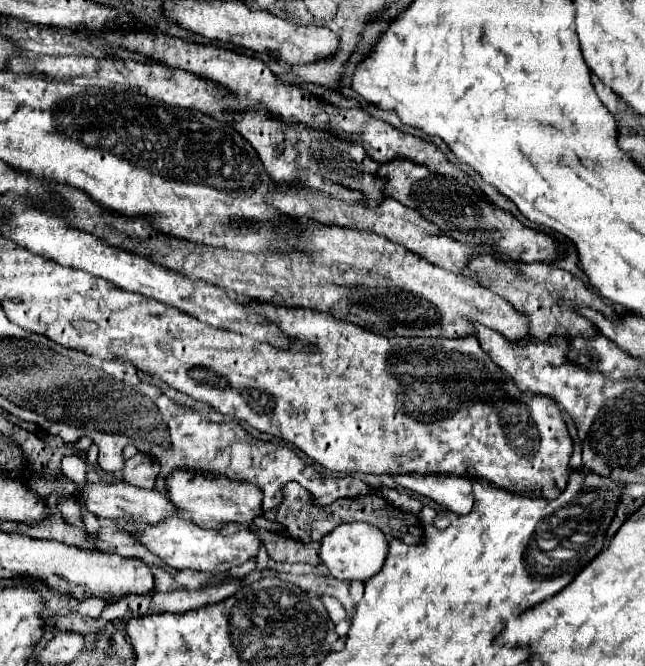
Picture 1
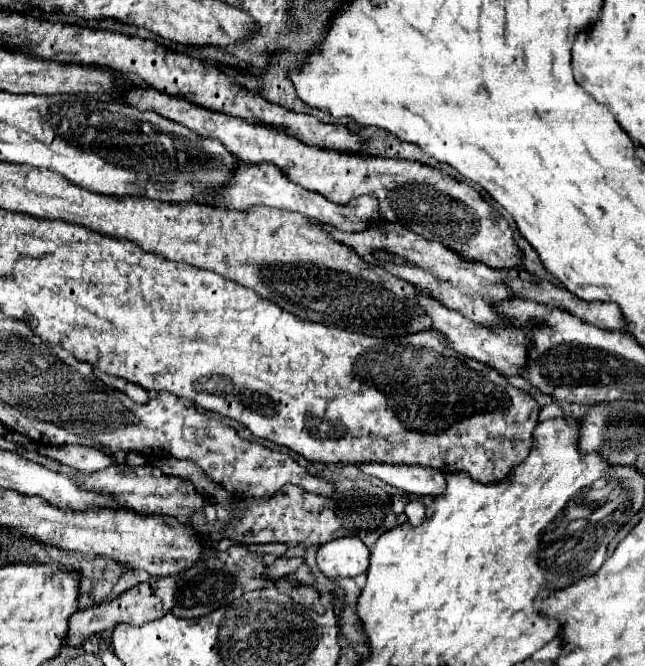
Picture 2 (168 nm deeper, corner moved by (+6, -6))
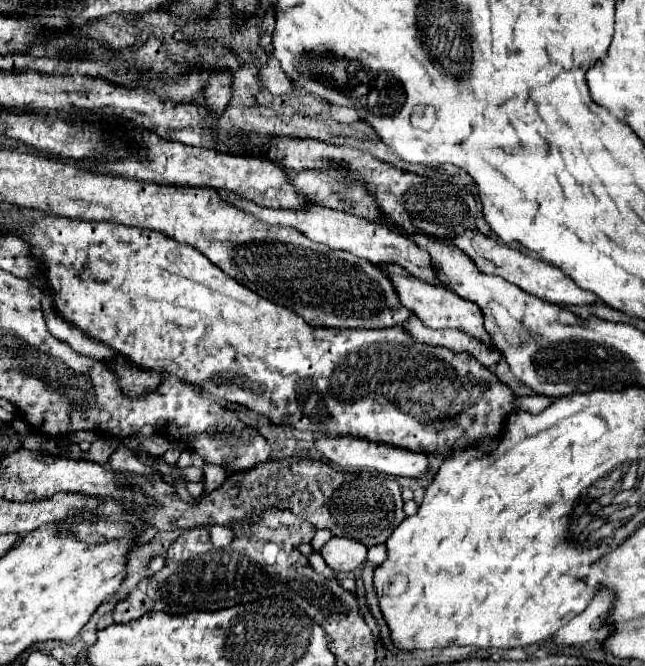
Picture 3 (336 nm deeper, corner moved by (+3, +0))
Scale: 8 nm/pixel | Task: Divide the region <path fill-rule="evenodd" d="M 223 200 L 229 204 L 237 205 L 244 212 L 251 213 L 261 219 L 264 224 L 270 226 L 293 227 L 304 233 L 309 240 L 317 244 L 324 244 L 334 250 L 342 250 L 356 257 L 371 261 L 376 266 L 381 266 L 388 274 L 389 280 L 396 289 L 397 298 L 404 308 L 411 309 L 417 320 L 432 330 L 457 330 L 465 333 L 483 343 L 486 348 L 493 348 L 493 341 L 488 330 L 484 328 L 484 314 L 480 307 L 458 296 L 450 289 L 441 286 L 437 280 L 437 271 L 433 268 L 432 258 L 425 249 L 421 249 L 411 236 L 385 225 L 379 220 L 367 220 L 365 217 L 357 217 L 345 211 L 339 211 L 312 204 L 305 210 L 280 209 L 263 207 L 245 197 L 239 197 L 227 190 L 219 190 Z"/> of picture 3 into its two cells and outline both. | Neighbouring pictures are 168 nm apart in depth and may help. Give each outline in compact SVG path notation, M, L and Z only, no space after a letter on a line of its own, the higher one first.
M219 190L223 200L228 200L229 204L237 205L237 208L244 212L251 213L253 216L261 219L264 224L270 226L293 227L304 233L309 240L317 244L324 244L334 250L342 250L356 257L371 261L376 266L381 265L400 265L414 277L420 278L420 281L433 285L441 285L437 280L437 271L433 268L432 258L425 249L421 249L411 236L385 225L379 220L367 220L365 217L357 217L345 211L339 211L324 207L323 205L312 204L305 210L280 209L263 207L254 201L249 201L245 197L239 197L227 190Z
M381 265L381 269L384 269L384 272L389 276L389 280L392 281L401 305L404 305L404 308L411 309L415 318L421 321L424 326L432 330L461 331L483 343L486 348L493 348L492 337L488 330L484 328L484 314L481 313L478 305L463 299L450 289L444 288L444 286L420 281L420 278L414 277L400 265Z

